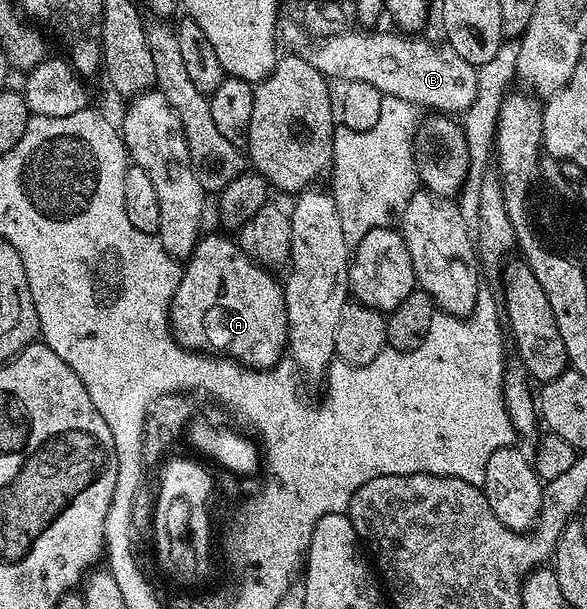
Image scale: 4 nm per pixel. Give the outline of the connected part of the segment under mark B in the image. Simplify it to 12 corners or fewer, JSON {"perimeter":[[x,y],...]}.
{"perimeter":[[347,30],[280,44],[327,78],[362,81],[442,114],[476,98],[477,67],[449,44]]}

